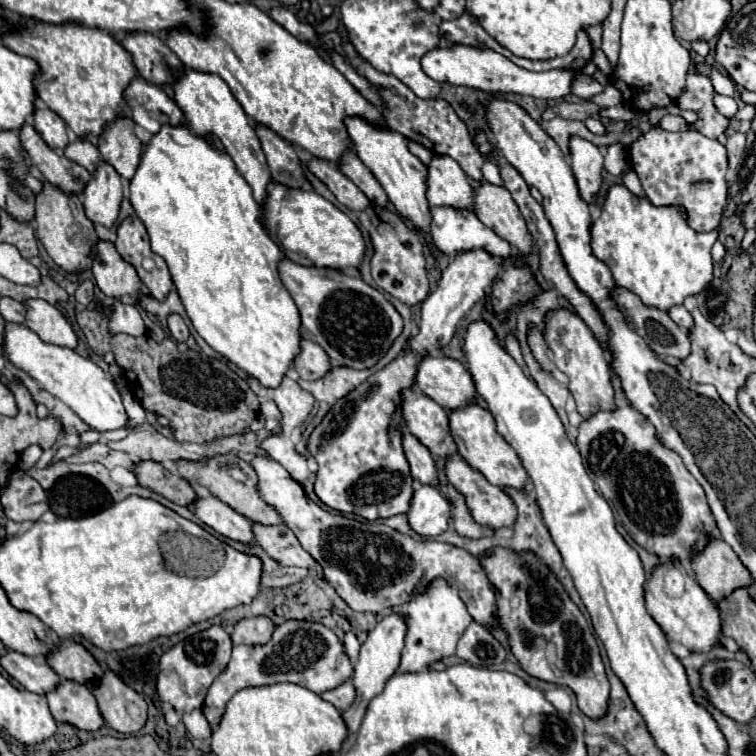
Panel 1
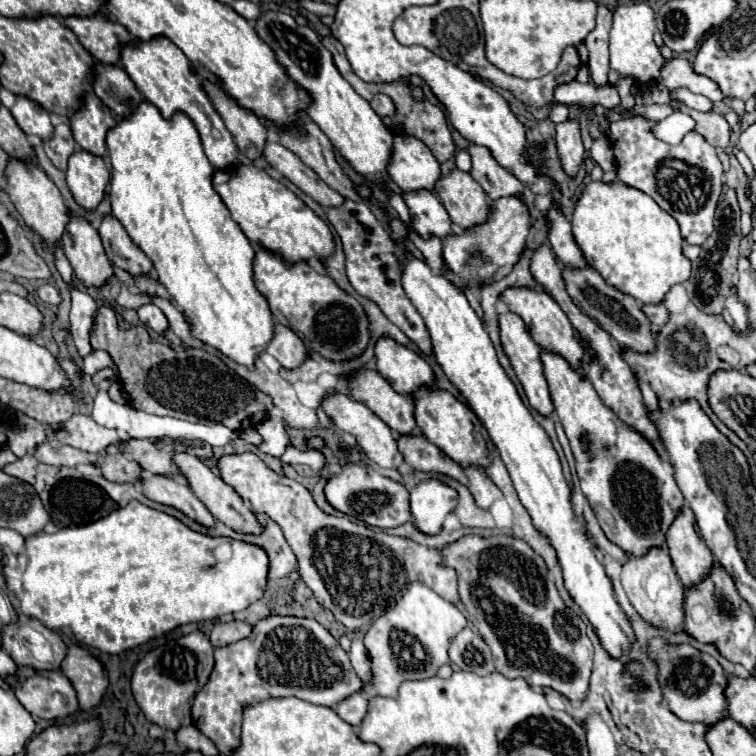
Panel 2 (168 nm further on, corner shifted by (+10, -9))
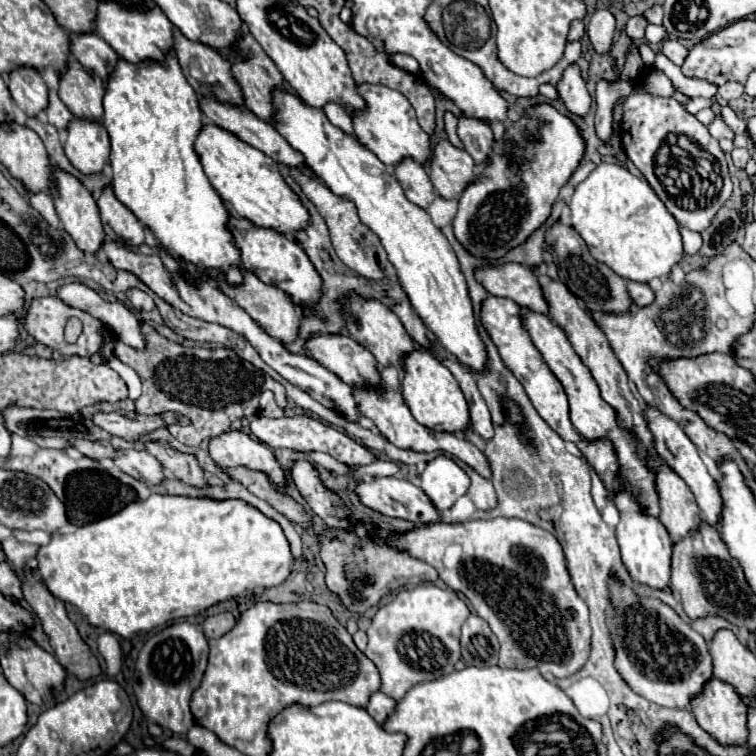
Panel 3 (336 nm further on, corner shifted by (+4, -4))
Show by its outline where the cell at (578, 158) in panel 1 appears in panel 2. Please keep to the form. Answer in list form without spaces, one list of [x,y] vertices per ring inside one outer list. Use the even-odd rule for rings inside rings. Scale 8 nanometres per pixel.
[[[575,120],[557,124],[557,154],[561,158],[563,172],[575,178],[585,160],[585,148],[581,142],[579,124]]]

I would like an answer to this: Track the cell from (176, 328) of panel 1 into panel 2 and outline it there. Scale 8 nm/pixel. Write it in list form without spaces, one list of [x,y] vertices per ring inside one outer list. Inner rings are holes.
[[[145,304],[145,306],[141,306],[137,314],[139,314],[141,322],[143,322],[147,328],[151,328],[151,330],[155,330],[155,332],[159,332],[159,334],[165,334],[165,330],[169,328],[169,322],[165,320],[165,314],[163,314],[155,304]]]

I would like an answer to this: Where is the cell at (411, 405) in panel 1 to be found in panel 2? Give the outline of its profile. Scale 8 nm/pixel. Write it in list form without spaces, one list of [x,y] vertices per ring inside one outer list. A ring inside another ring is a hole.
[[[361,370],[355,378],[351,378],[349,388],[351,394],[365,402],[369,410],[379,416],[395,434],[407,436],[417,430],[413,400],[397,394],[379,372]]]

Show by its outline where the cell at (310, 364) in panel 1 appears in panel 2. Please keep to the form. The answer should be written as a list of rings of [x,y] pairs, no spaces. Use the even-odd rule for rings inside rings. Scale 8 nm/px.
[[[281,324],[275,326],[275,338],[267,346],[267,352],[275,356],[277,362],[287,370],[299,368],[307,360],[307,348],[303,346],[301,338]]]

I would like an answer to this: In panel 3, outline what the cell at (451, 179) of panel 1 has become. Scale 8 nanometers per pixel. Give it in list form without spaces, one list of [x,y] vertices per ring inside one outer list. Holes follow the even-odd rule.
[[[357,83],[357,87],[359,87],[359,95],[363,95],[363,101],[367,103],[367,107],[359,111],[359,115],[351,115],[357,139],[369,151],[373,151],[385,165],[395,165],[403,157],[413,157],[419,163],[427,161],[431,153],[431,141],[429,135],[419,127],[415,111],[407,101],[407,97],[383,85]]]

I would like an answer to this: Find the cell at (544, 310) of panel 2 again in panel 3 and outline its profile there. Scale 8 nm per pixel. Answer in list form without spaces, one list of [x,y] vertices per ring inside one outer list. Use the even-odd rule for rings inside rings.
[[[505,263],[495,267],[489,265],[475,269],[475,279],[487,289],[489,295],[509,297],[521,307],[549,315],[547,301],[543,299],[543,291],[531,267],[521,263]]]

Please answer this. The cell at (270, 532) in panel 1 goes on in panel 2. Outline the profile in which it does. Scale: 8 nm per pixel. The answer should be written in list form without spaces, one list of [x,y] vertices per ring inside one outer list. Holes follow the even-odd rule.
[[[175,454],[173,460],[181,468],[181,476],[185,480],[189,480],[189,488],[199,496],[199,500],[207,506],[207,510],[217,520],[221,520],[225,526],[229,526],[241,534],[261,534],[263,532],[253,510],[249,510],[249,506],[245,506],[245,500],[241,496],[237,496],[237,492],[233,488],[229,488],[229,484],[225,484],[217,474],[213,474],[199,458],[193,458],[189,454]]]

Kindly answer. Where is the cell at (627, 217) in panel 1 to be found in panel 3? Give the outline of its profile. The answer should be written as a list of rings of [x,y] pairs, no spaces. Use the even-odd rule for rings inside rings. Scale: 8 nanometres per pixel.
[[[599,163],[589,173],[589,177],[575,187],[569,209],[573,229],[583,237],[591,255],[623,279],[649,283],[653,277],[667,277],[671,273],[671,267],[683,257],[683,241],[677,231],[675,217],[667,211],[649,183],[633,175],[627,167],[621,167],[617,163]]]

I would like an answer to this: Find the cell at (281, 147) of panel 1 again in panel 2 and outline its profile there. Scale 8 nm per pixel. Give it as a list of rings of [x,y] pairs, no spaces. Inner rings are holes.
[[[203,80],[203,88],[209,94],[213,106],[221,114],[227,130],[233,134],[239,150],[245,150],[245,156],[251,162],[263,162],[263,148],[267,144],[267,128],[261,118],[239,108],[233,100],[229,100],[217,84]]]

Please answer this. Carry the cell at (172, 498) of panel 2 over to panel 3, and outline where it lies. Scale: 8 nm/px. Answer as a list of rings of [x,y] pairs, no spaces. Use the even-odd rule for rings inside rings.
[[[115,449],[113,463],[121,471],[129,473],[131,477],[135,477],[147,485],[155,485],[161,479],[165,479],[161,463],[143,449]]]

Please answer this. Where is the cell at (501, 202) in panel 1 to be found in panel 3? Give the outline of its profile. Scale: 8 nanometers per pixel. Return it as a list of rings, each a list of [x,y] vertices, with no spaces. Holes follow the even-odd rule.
[[[441,139],[433,147],[429,179],[443,199],[457,199],[461,191],[475,179],[475,161],[465,149]]]

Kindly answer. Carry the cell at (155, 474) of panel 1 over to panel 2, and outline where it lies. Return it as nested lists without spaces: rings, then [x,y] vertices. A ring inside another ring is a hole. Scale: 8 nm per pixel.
[[[125,454],[103,456],[103,464],[99,464],[99,468],[107,480],[113,480],[117,484],[135,484],[141,480],[141,466],[129,460]]]

